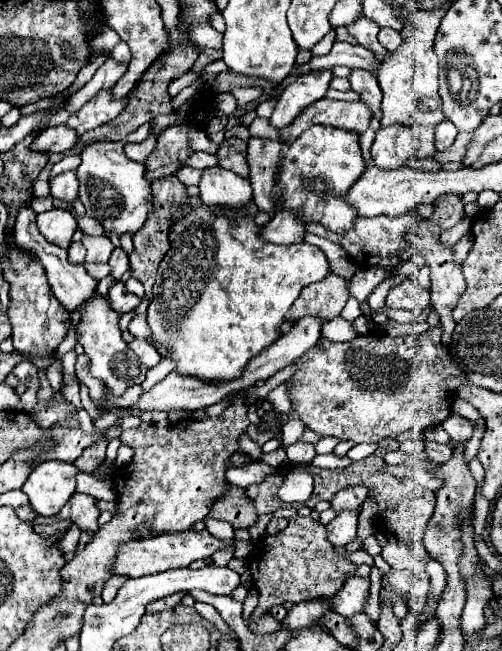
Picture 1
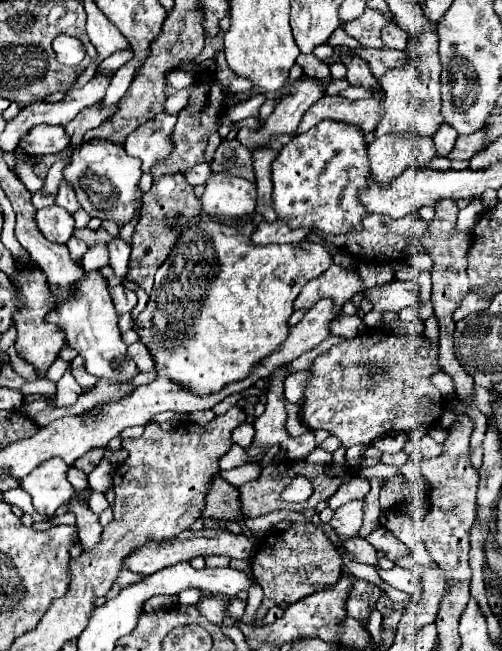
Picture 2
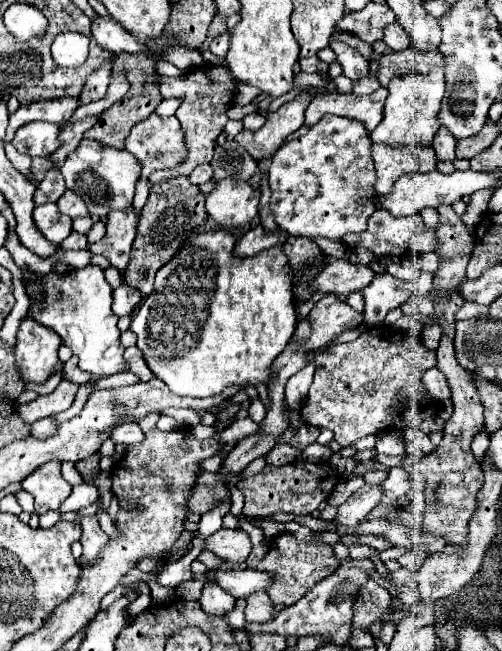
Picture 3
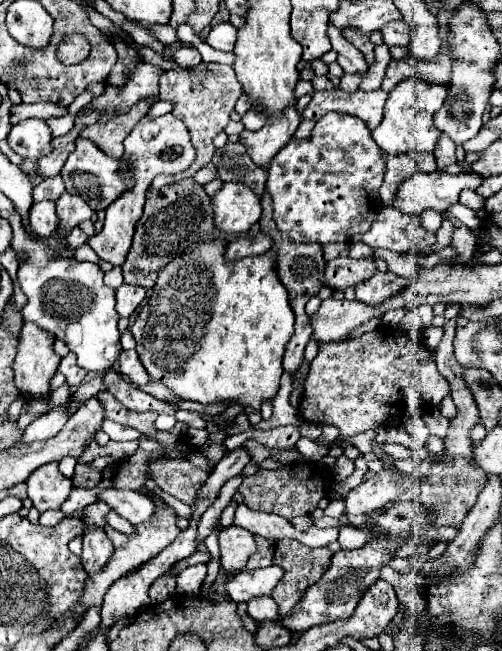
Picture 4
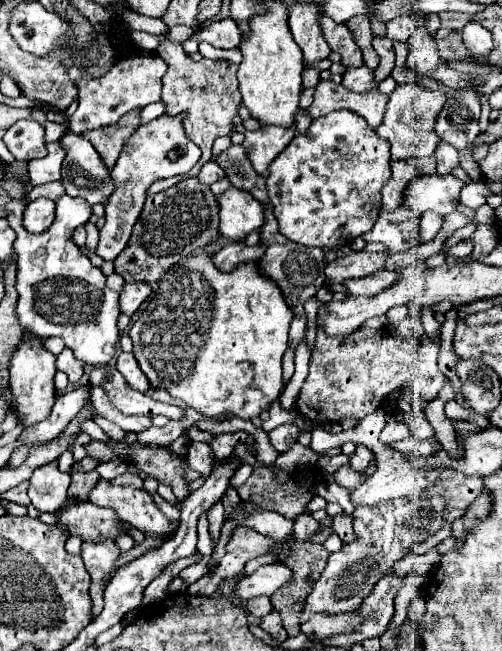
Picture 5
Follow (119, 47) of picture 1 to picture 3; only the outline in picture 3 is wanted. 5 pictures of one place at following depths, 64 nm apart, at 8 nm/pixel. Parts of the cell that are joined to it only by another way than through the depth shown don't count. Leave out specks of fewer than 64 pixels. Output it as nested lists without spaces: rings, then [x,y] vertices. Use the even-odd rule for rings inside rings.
[[[113,55],[112,60],[102,63],[100,68],[88,77],[82,94],[79,97],[80,106],[98,101],[105,96],[111,80],[111,71],[115,60],[116,55]]]

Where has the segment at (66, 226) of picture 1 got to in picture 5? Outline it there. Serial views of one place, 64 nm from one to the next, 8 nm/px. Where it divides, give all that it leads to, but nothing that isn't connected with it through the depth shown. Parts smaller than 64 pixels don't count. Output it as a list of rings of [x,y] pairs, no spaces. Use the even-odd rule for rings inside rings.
[[[38,198],[28,202],[24,210],[24,228],[28,232],[44,232],[54,220],[54,202],[48,198]]]

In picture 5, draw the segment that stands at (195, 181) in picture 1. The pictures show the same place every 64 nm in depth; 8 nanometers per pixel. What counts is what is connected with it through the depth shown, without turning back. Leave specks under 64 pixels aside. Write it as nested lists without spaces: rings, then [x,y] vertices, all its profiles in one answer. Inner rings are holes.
[[[210,160],[208,164],[204,164],[202,170],[200,170],[200,174],[198,174],[198,180],[200,180],[202,184],[206,184],[206,186],[210,186],[210,184],[214,184],[214,182],[218,182],[218,180],[224,180],[224,178],[226,178],[226,172],[224,172],[222,166],[220,166],[218,162],[214,162],[214,160]]]

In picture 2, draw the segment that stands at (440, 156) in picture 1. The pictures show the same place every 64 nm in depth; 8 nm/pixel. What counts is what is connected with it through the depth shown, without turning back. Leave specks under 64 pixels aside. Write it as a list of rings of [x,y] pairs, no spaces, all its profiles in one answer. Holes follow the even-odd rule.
[[[482,128],[480,132],[474,132],[470,136],[458,136],[450,160],[470,160],[484,148],[486,148],[486,130]]]

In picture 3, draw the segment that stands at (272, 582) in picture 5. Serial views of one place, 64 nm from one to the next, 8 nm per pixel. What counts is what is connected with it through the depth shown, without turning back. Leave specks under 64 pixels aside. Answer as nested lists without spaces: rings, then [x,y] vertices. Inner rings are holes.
[[[250,568],[227,571],[215,569],[215,572],[208,572],[206,578],[208,581],[216,582],[222,590],[226,590],[228,594],[232,594],[236,600],[238,598],[248,598],[254,592],[266,590],[268,584],[272,582],[272,576],[268,572],[250,570]]]

